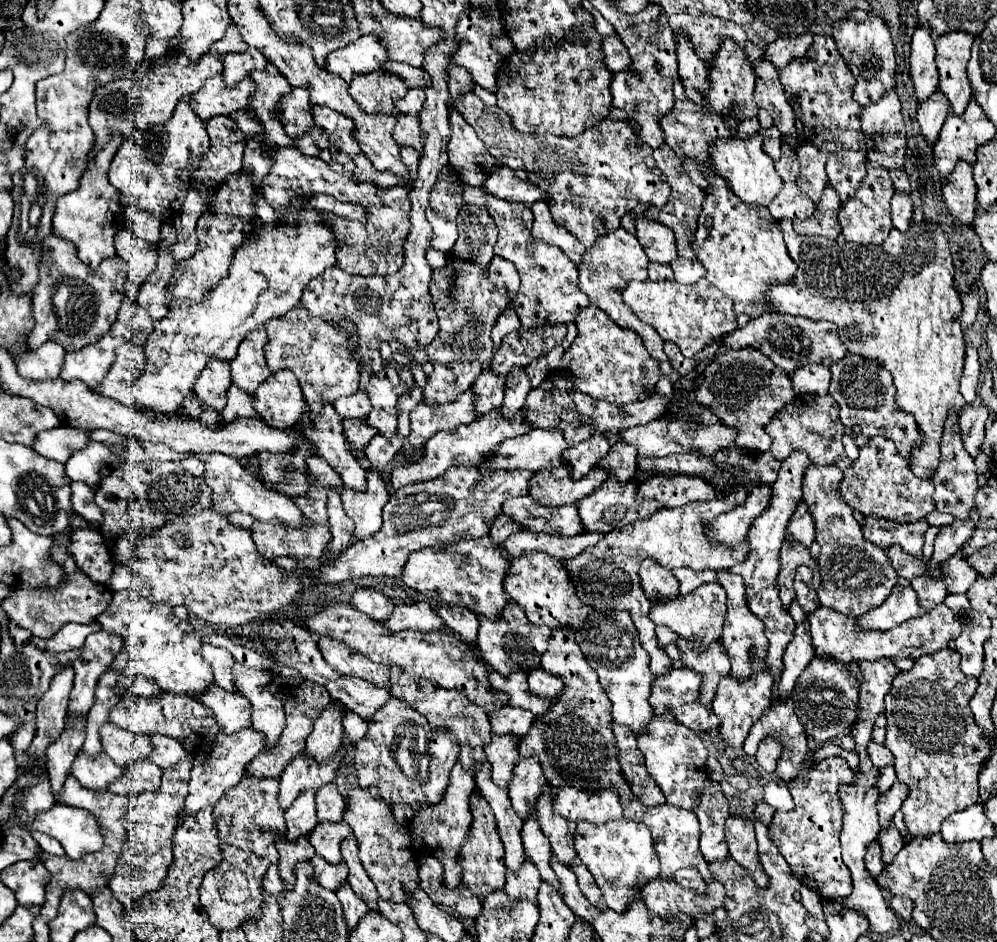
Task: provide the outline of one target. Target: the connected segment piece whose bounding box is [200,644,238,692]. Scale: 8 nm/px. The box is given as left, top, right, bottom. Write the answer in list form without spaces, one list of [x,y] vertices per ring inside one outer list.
[[[204,644],[200,654],[204,656],[204,660],[210,662],[212,670],[214,670],[214,678],[216,678],[216,684],[220,688],[224,688],[226,692],[234,692],[238,690],[236,684],[232,682],[232,664],[234,664],[234,658],[230,656],[228,650],[224,648],[214,648],[210,644]]]

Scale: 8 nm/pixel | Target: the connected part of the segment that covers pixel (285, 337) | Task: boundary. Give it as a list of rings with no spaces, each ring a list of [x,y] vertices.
[[[296,306],[284,316],[270,320],[266,324],[266,332],[268,344],[264,350],[268,368],[272,372],[292,370],[296,374],[312,420],[322,412],[326,404],[332,404],[332,400],[358,392],[360,364],[352,360],[352,350],[346,344],[346,336],[354,334],[354,326],[348,320],[340,320],[340,328],[334,328],[320,318],[308,316],[302,306]]]

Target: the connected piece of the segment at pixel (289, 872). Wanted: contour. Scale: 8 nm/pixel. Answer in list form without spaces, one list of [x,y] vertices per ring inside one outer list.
[[[300,838],[298,842],[290,844],[288,840],[278,840],[278,852],[280,852],[280,878],[284,882],[284,888],[292,888],[296,878],[296,864],[310,860],[316,850],[312,844],[308,844],[308,838]]]

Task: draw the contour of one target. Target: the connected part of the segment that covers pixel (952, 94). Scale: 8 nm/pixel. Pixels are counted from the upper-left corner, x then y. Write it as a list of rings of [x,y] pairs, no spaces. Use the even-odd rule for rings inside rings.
[[[950,32],[936,40],[936,64],[940,72],[938,92],[942,92],[952,108],[952,114],[962,116],[972,94],[966,76],[974,36],[968,32]]]

